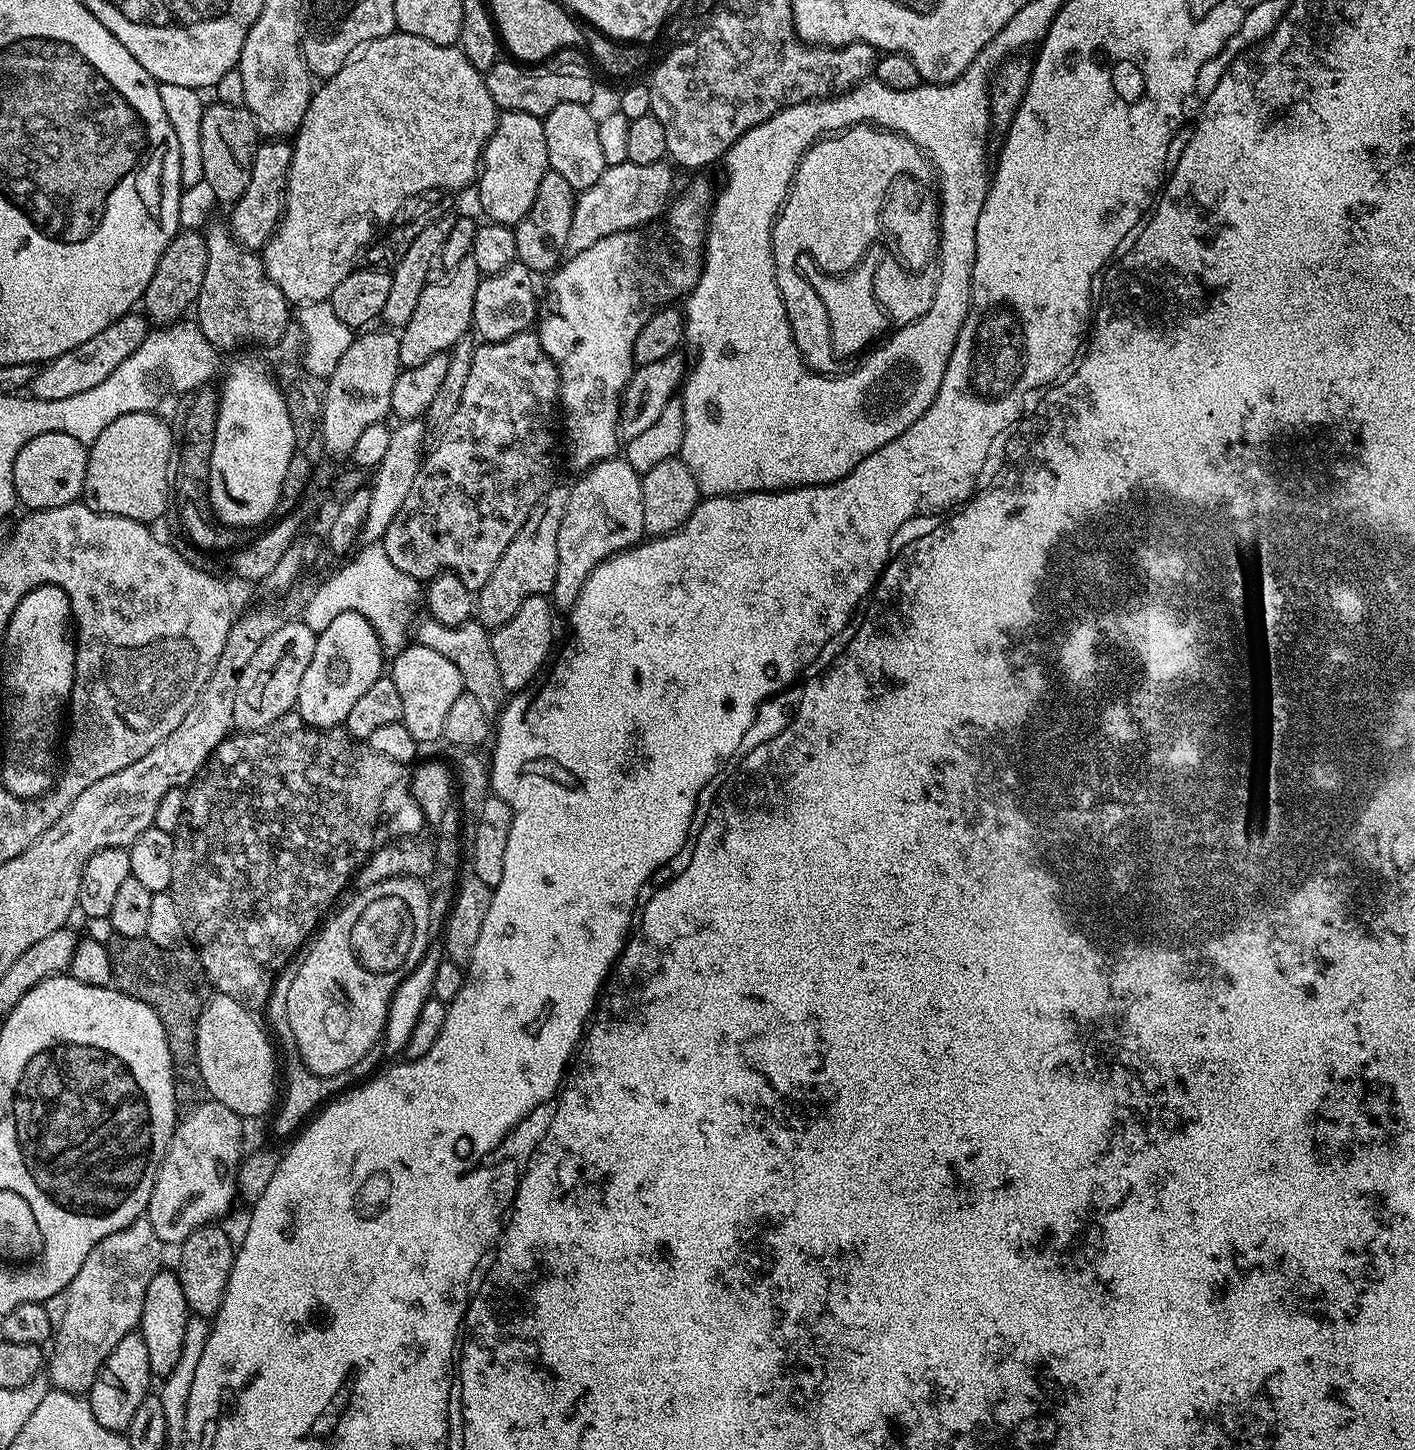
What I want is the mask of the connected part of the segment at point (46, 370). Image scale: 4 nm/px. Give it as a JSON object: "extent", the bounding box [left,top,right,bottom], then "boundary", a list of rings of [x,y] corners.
{"extent":[31,311,149,402],"boundary":[[[139,311],[127,312],[122,318],[106,326],[102,334],[94,334],[90,342],[82,342],[82,346],[74,346],[74,350],[47,361],[32,379],[31,395],[46,402],[55,402],[58,398],[82,394],[82,390],[91,390],[93,386],[98,386],[98,382],[102,382],[102,378],[110,378],[110,374],[114,374],[114,369],[120,363],[126,362],[126,358],[130,358],[130,354],[134,354],[138,346],[142,346],[149,331],[149,321]]]}

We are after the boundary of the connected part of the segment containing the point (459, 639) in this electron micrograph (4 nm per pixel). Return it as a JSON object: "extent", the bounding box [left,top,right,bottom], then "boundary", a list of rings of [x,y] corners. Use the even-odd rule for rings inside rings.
{"extent":[414,618,506,718],"boundary":[[[431,618],[417,623],[414,628],[415,643],[422,646],[430,646],[430,650],[438,650],[438,654],[450,658],[454,666],[458,666],[458,674],[462,674],[464,691],[474,694],[483,712],[490,718],[499,717],[500,711],[506,703],[506,693],[502,686],[502,677],[498,675],[498,662],[494,659],[492,649],[492,637],[489,629],[480,623],[479,619],[467,620],[464,624],[454,626],[442,626],[442,622]]]}

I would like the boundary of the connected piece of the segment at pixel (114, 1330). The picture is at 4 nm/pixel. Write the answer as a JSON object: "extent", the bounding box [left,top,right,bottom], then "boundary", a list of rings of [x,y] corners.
{"extent":[46,1218,166,1394],"boundary":[[[146,1218],[130,1222],[130,1226],[102,1238],[102,1242],[98,1242],[98,1246],[90,1250],[86,1262],[82,1262],[82,1270],[74,1274],[66,1290],[68,1293],[66,1315],[62,1317],[62,1322],[55,1329],[54,1339],[46,1356],[46,1375],[55,1391],[87,1394],[92,1388],[102,1362],[106,1362],[110,1350],[114,1350],[114,1346],[118,1346],[118,1342],[122,1342],[126,1334],[139,1329],[146,1286],[162,1269],[160,1259],[163,1258],[164,1252],[166,1252],[165,1245],[160,1243],[158,1234],[154,1234]]]}

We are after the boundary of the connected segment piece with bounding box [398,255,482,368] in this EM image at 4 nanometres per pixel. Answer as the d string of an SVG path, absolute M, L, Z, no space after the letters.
M467 256L462 258L458 270L441 284L429 284L422 290L418 297L418 306L410 317L410 322L399 329L400 345L398 354L400 363L404 368L422 366L434 354L445 354L455 346L459 340L465 339L472 328L472 315L474 314L474 294L478 294L478 286L481 282L478 262Z

